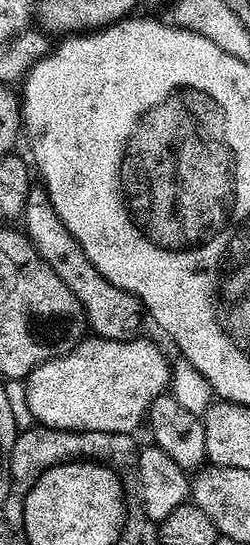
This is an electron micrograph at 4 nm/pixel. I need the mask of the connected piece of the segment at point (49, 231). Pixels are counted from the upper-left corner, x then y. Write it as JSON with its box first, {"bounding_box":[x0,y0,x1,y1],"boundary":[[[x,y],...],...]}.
{"bounding_box":[23,188,143,341],"boundary":[[[30,188],[27,207],[23,214],[24,221],[24,232],[39,251],[41,258],[47,263],[51,263],[51,267],[63,279],[63,283],[67,283],[67,287],[71,287],[71,291],[75,291],[75,299],[79,299],[79,303],[83,303],[88,328],[96,336],[116,341],[129,341],[142,332],[143,306],[140,299],[115,287],[115,283],[111,283],[99,275],[99,271],[93,266],[91,259],[87,259],[83,247],[79,247],[79,243],[59,219],[53,205],[49,202],[49,197],[42,188]]]}

